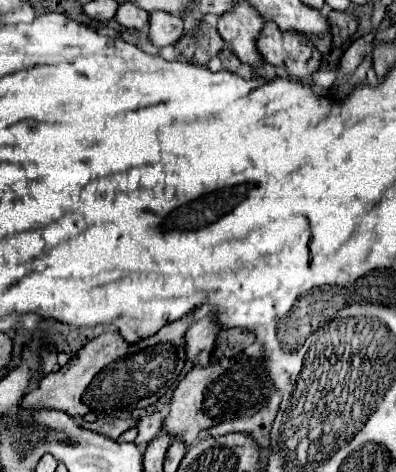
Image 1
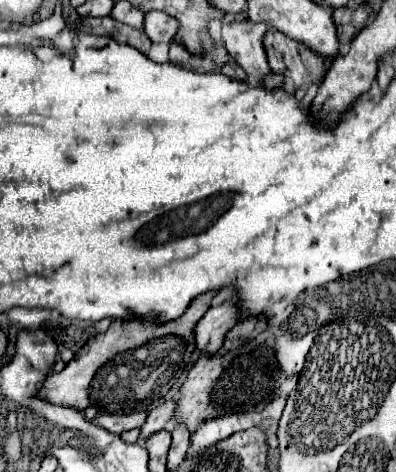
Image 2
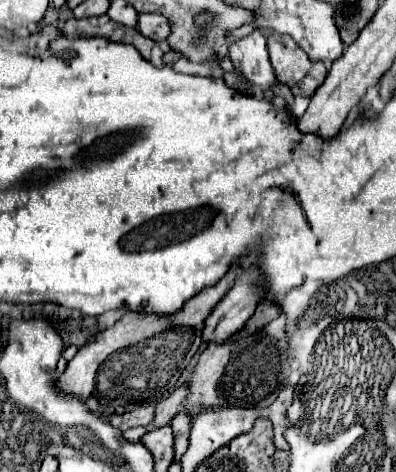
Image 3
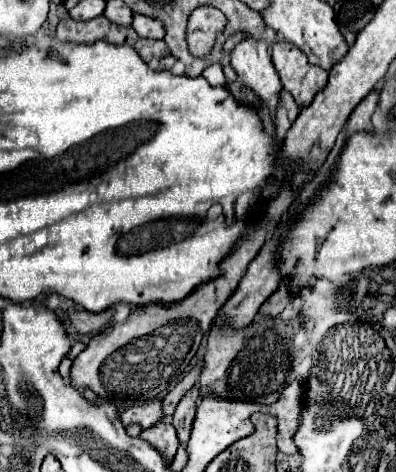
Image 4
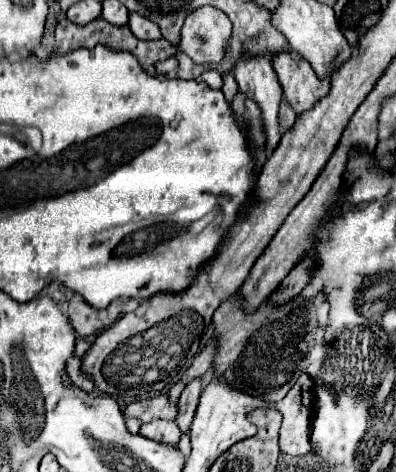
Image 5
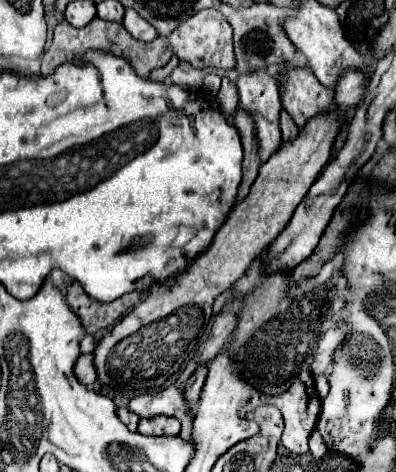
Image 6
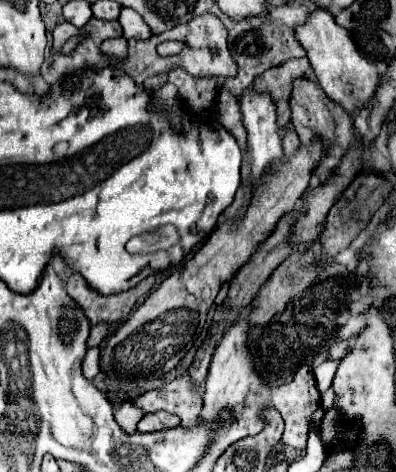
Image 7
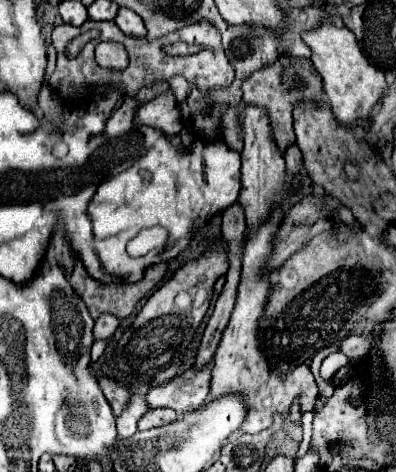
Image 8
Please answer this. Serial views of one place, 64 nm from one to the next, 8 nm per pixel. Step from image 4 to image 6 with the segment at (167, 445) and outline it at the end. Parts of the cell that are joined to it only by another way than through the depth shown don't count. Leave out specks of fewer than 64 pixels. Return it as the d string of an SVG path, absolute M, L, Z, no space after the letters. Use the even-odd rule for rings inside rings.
M152 416L152 418L142 418L138 424L140 434L148 436L160 436L160 434L178 434L180 432L180 420L174 416Z

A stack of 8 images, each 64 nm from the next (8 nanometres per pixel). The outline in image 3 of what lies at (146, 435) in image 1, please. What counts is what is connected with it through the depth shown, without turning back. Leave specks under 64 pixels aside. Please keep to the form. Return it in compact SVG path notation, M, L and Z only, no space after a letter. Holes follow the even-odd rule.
M182 384L180 388L176 388L168 398L164 398L158 406L156 406L156 418L154 422L146 428L146 430L154 430L158 426L166 426L178 412L178 406L186 400L188 396L188 384Z

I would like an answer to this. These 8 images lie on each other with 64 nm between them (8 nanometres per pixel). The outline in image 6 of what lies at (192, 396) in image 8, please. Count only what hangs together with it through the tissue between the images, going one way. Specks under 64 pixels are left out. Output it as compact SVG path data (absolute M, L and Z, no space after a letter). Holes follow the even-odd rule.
M168 386L156 394L142 394L130 400L128 408L142 418L150 418L156 414L176 416L182 422L182 438L188 440L194 426L194 412L188 408L188 400L182 388Z

